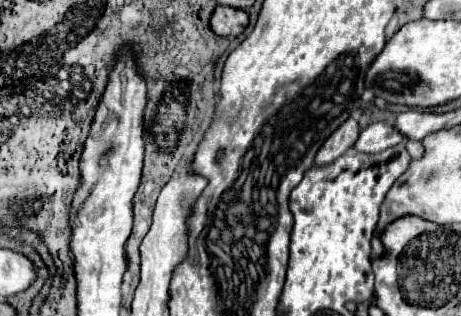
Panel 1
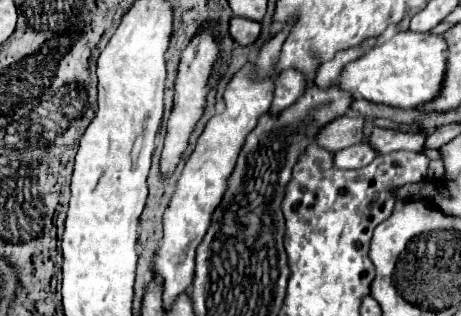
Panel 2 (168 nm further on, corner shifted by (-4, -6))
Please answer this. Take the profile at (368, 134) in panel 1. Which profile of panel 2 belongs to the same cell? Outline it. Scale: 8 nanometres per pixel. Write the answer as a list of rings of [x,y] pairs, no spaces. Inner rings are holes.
[[[356,144],[350,148],[344,148],[340,152],[334,152],[334,166],[340,170],[354,170],[354,168],[364,168],[376,158],[376,152],[368,148],[368,144]]]

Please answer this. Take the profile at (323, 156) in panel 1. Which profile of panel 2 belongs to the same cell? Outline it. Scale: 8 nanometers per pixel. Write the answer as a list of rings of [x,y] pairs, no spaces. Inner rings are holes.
[[[344,114],[344,116],[328,122],[324,128],[320,128],[320,132],[316,134],[316,140],[322,148],[326,148],[330,152],[360,144],[364,138],[362,124],[364,124],[364,118]]]

